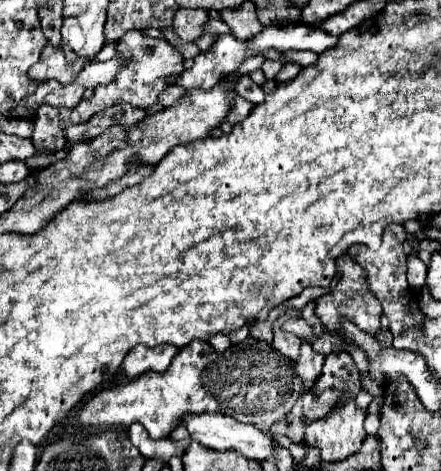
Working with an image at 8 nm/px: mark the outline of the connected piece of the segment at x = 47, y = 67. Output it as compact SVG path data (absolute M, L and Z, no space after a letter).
M46 45L44 51L42 51L42 55L40 55L40 61L28 69L28 77L32 81L56 79L60 83L70 83L80 73L80 69L84 67L84 63L86 63L84 59L78 59L72 65L68 65L62 47L54 49L52 45Z

